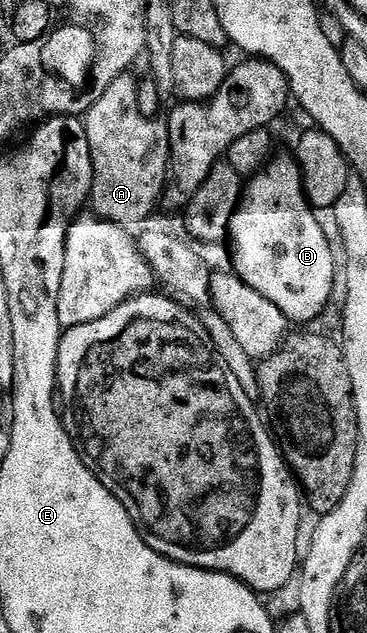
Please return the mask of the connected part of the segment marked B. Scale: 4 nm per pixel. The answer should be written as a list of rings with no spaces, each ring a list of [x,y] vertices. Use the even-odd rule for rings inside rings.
[[[291,154],[280,155],[267,164],[266,169],[254,174],[247,180],[246,186],[243,188],[240,197],[240,206],[237,207],[234,217],[232,218],[232,230],[230,232],[230,250],[232,257],[232,266],[235,274],[239,275],[242,282],[250,285],[252,289],[262,293],[264,297],[274,305],[278,305],[278,309],[282,309],[283,313],[293,323],[308,323],[311,319],[319,320],[321,315],[329,304],[333,302],[332,290],[336,287],[336,255],[332,252],[332,243],[328,240],[328,235],[324,232],[324,227],[320,224],[320,219],[317,212],[314,210],[311,203],[308,202],[308,197],[304,193],[304,175],[300,171],[300,165],[296,162]]]

